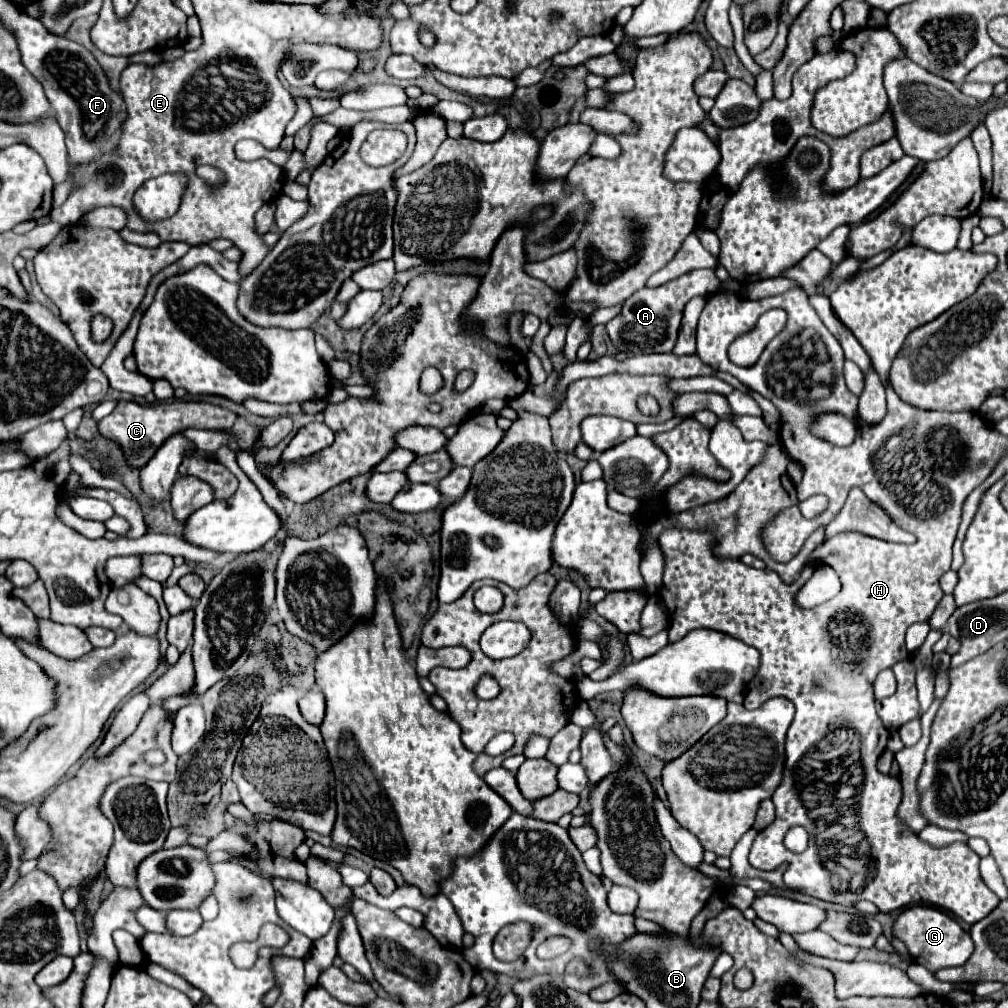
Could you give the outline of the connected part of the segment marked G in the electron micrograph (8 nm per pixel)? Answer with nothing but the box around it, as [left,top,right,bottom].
[893,904,973,972]

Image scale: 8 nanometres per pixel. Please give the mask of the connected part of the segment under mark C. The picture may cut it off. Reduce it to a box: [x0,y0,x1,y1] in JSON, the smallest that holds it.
[97,400,235,468]

